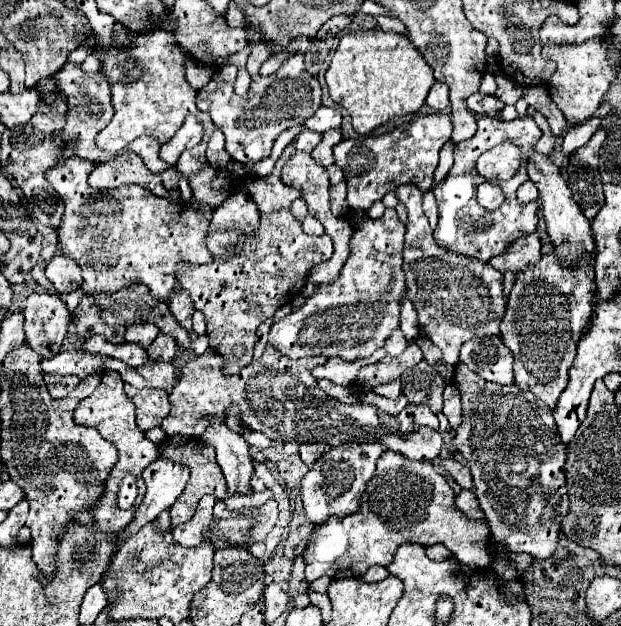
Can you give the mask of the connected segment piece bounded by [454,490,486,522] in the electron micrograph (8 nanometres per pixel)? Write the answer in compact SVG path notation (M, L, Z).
M462 490L456 496L456 502L454 504L470 520L482 520L482 522L486 522L486 516L484 516L484 512L480 512L480 508L478 508L480 504L478 504L478 500L476 500L476 496L474 496L472 490Z

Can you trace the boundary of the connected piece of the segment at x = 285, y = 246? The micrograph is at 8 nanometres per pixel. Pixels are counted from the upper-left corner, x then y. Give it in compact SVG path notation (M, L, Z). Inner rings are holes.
M278 210L274 214L262 214L256 238L246 240L240 252L230 256L216 254L214 262L202 266L180 264L178 282L188 292L196 310L204 314L210 346L226 360L224 374L236 374L252 362L258 326L302 292L310 268L330 260L332 250L330 236L308 236L290 210ZM236 344L248 348L242 358L232 354Z

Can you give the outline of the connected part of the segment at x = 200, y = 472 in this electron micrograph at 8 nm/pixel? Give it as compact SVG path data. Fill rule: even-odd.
M168 436L158 446L158 452L160 452L162 458L180 462L180 464L184 464L184 466L190 468L190 480L188 480L184 492L178 496L176 504L168 510L170 512L170 518L172 518L172 526L178 526L178 524L188 522L194 516L196 506L198 506L198 502L200 502L202 496L212 494L218 500L224 500L226 498L226 494L228 494L226 480L224 480L224 474L220 472L220 466L216 464L216 452L214 452L214 448L210 444L204 444L204 440L192 438L192 436Z

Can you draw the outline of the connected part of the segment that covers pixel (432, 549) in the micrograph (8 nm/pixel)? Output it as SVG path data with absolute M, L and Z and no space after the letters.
M434 544L434 546L428 546L426 548L426 556L440 562L440 560L448 560L452 558L452 552L448 552L448 548L444 548L442 544Z

